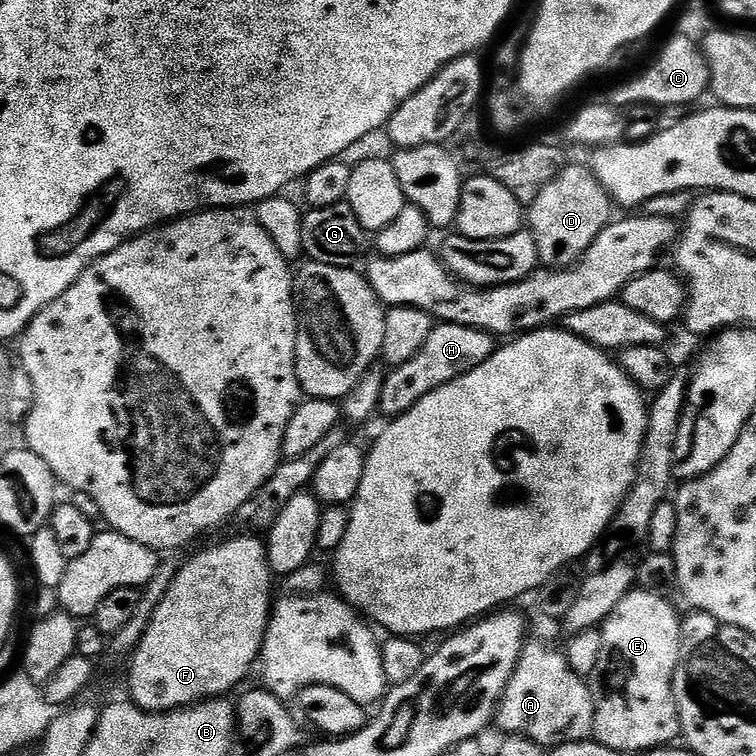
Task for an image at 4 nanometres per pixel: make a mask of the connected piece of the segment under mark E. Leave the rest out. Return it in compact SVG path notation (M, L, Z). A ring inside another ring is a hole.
M656 590L627 592L600 628L602 654L590 677L596 703L592 736L621 754L651 753L653 748L671 745L682 732L682 713L672 693L672 679L680 665L682 616L660 596Z

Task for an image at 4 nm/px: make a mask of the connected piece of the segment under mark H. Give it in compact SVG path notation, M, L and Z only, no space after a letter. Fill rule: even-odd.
M437 323L432 329L430 338L426 338L426 346L422 346L422 350L418 350L418 354L414 354L410 362L402 362L402 366L392 368L385 375L379 411L385 412L388 418L402 415L406 410L410 410L410 406L426 398L430 390L482 366L486 358L495 354L497 347L497 337L491 332L470 326Z

